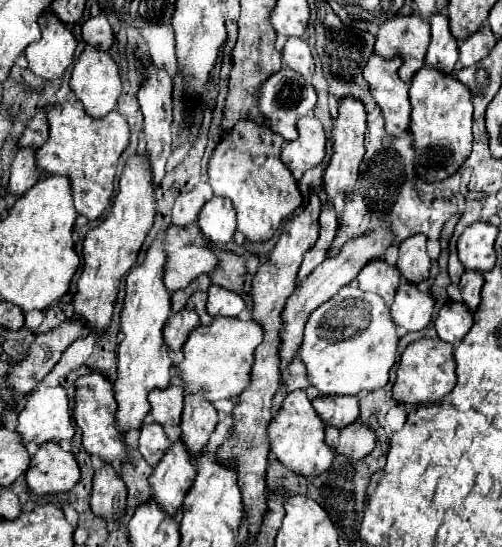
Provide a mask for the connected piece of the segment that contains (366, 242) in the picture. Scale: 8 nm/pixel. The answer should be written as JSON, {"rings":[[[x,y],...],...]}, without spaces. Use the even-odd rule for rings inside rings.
{"rings":[[[375,230],[369,236],[361,236],[355,240],[349,240],[339,254],[335,254],[333,258],[327,258],[323,264],[319,264],[315,268],[315,272],[311,272],[305,280],[301,280],[301,284],[297,284],[297,288],[293,290],[293,294],[287,300],[287,306],[283,310],[283,324],[285,324],[285,332],[281,336],[281,368],[287,366],[287,362],[297,356],[299,346],[301,346],[301,336],[303,336],[303,328],[305,328],[305,320],[309,318],[309,312],[313,312],[313,308],[321,306],[325,300],[331,300],[345,284],[349,284],[351,280],[357,278],[359,270],[369,262],[369,260],[377,260],[383,256],[383,252],[391,246],[391,232],[387,230]]]}

